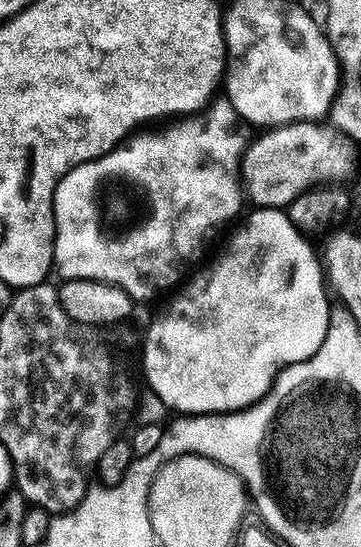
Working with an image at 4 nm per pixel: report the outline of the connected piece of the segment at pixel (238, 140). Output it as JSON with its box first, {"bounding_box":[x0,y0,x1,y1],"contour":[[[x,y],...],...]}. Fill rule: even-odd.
{"bounding_box":[52,99,250,302],"contour":[[[216,99],[199,115],[188,115],[177,121],[180,121],[177,125],[172,125],[169,129],[160,129],[157,133],[137,132],[129,136],[110,152],[74,167],[60,181],[52,200],[52,210],[56,216],[56,242],[52,245],[52,260],[55,272],[57,274],[60,272],[61,278],[81,277],[91,281],[104,281],[107,285],[117,285],[122,291],[126,291],[133,302],[152,301],[167,289],[175,290],[197,268],[196,260],[203,255],[208,236],[219,225],[224,225],[239,215],[240,197],[242,201],[242,162],[245,159],[245,150],[250,144],[250,137],[240,130],[242,119],[236,113],[236,108],[227,99],[220,99],[220,101]]]}

